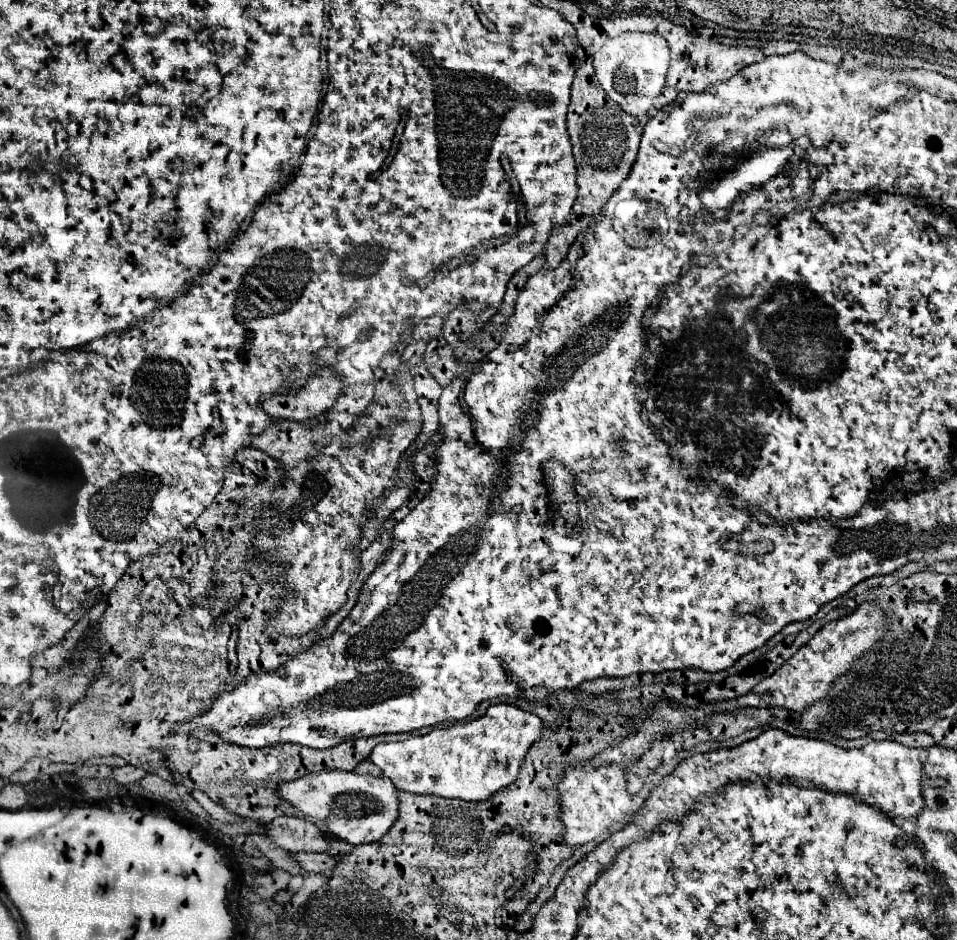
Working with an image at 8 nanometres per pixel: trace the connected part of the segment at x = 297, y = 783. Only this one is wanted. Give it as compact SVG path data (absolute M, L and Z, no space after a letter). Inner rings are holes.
M324 770L300 780L282 782L278 794L300 812L322 820L336 838L354 846L380 840L394 826L394 820L398 820L398 788L384 776Z

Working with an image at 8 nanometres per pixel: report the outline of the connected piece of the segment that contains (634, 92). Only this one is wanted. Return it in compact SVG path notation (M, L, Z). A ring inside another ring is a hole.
M626 32L606 42L594 54L594 70L600 86L608 96L632 116L646 116L656 96L660 96L666 80L670 50L662 36L652 32Z

